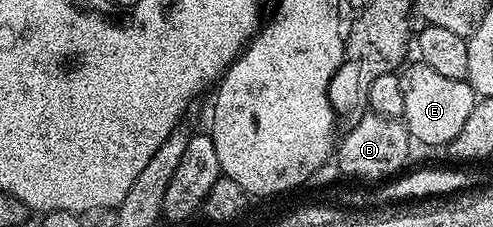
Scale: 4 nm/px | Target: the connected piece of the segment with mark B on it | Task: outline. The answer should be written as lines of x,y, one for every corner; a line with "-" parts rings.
365,113
360,123
339,139
334,150
334,163
348,180
361,178
364,184
376,184
391,179
405,169
408,162
408,149
414,146
414,139
408,127
399,118
383,118
381,114

